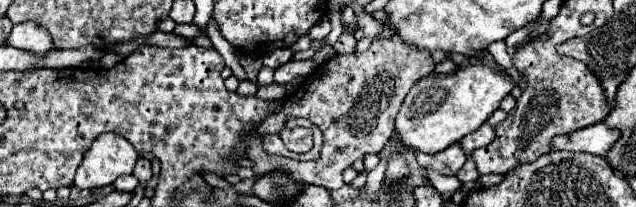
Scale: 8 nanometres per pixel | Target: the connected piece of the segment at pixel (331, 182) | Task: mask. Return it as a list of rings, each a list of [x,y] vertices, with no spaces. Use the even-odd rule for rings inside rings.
[[[397,37],[373,41],[361,55],[331,57],[327,63],[319,65],[293,95],[285,99],[283,111],[273,113],[259,127],[259,133],[277,133],[283,129],[287,117],[311,119],[323,131],[321,159],[313,163],[299,163],[285,157],[267,155],[259,145],[257,133],[255,141],[251,141],[247,147],[247,157],[255,161],[255,175],[281,169],[287,171],[293,181],[307,181],[309,185],[321,185],[329,191],[343,187],[341,173],[351,167],[355,159],[363,159],[367,153],[379,153],[383,149],[383,145],[393,137],[399,103],[405,99],[413,83],[431,75],[433,71],[435,61],[431,59],[431,53],[411,49]]]

